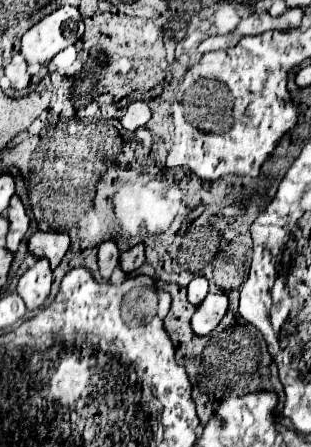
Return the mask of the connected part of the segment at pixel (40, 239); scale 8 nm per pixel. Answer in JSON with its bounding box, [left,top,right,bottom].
[28,231,70,269]

